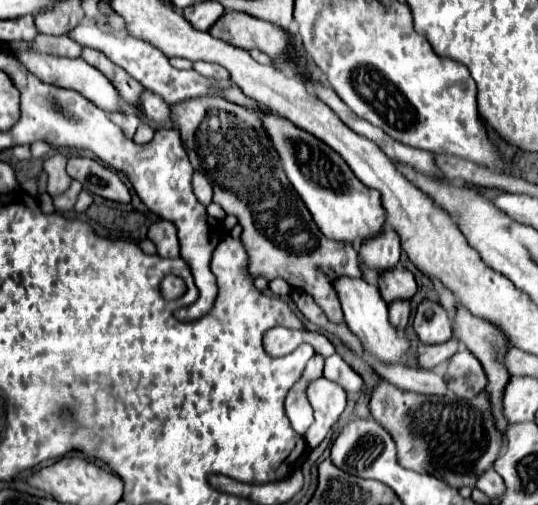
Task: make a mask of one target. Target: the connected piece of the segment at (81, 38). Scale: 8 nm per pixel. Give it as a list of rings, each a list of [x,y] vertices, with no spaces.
[[[80,23],[76,29],[72,29],[68,33],[68,37],[84,47],[92,47],[92,49],[102,51],[112,63],[122,67],[128,75],[132,75],[146,89],[162,95],[164,101],[168,101],[168,103],[180,103],[186,99],[196,99],[196,97],[214,97],[220,91],[226,91],[232,87],[232,81],[214,81],[214,77],[202,77],[192,69],[178,71],[178,69],[170,67],[168,57],[164,53],[160,53],[154,45],[140,41],[140,39],[134,39],[134,37],[120,37],[120,35],[106,33],[98,25]]]

